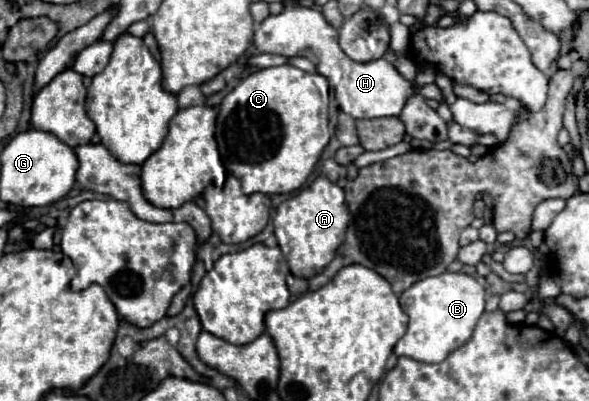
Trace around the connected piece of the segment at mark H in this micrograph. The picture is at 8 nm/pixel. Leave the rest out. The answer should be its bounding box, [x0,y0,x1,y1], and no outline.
[336,53,414,119]

